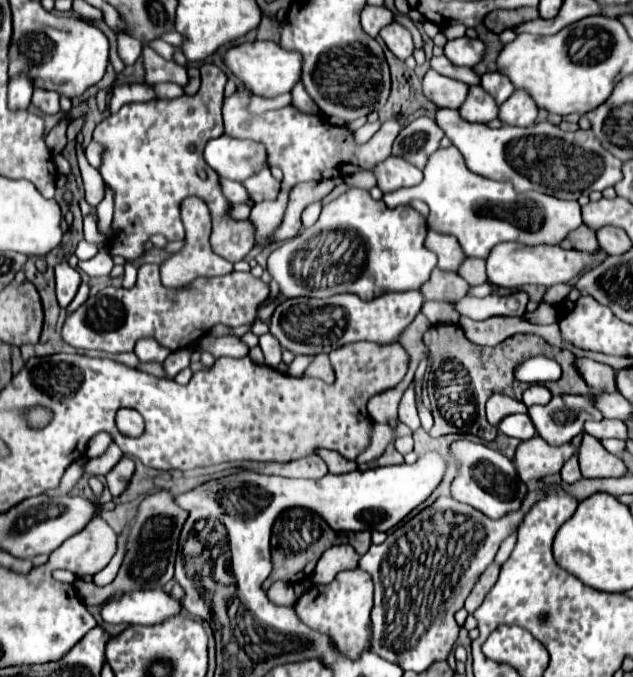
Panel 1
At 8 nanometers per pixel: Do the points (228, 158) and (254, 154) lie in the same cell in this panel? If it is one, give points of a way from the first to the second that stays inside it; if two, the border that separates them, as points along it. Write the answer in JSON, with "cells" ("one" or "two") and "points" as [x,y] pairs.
{"cells":"one","points":[[236,151]]}

